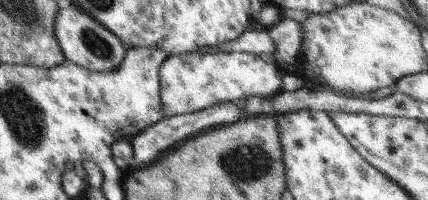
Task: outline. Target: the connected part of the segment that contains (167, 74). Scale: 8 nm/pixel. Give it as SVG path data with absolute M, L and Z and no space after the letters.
M191 52L169 55L159 67L161 114L163 118L170 118L180 114L198 112L210 108L212 105L235 99L247 99L251 95L273 97L281 90L284 73L278 64L269 64L267 61L263 61L260 56L247 52L217 52L216 54Z

